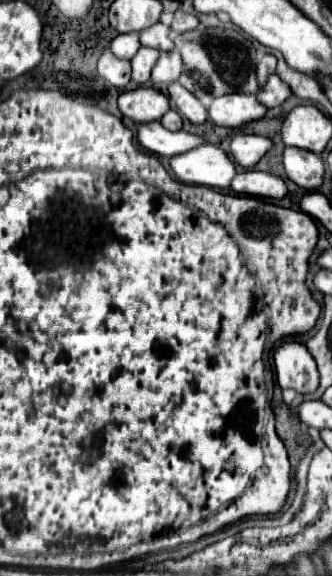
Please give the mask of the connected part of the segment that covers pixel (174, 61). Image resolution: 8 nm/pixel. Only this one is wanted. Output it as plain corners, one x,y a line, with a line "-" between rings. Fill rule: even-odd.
175,49
173,51
161,51
159,61
155,63
155,69
151,73
151,81
157,87
165,87
165,85
177,81
177,77
181,75
181,71
183,71
181,55

